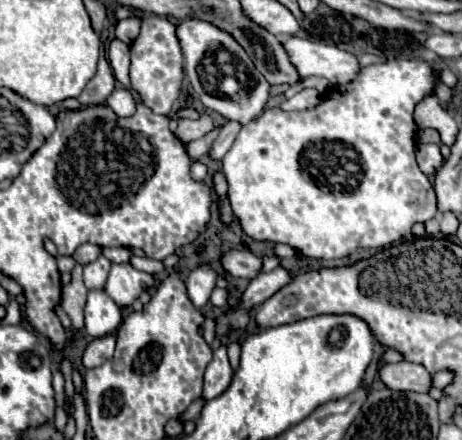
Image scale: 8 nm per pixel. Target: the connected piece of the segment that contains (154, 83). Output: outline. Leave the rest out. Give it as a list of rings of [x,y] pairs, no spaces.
[[[162,16],[144,18],[140,34],[130,46],[130,58],[132,58],[132,64],[130,64],[130,86],[132,86],[132,90],[136,90],[140,94],[140,102],[144,106],[148,106],[154,114],[168,116],[174,102],[180,98],[180,92],[182,92],[182,50],[180,50],[180,40],[176,38],[174,22],[170,18],[162,18]]]

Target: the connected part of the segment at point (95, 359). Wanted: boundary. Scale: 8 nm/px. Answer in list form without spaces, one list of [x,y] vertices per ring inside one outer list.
[[[108,334],[108,336],[102,336],[102,338],[92,340],[90,346],[84,350],[84,358],[82,358],[84,366],[86,368],[100,366],[108,358],[112,358],[114,348],[116,348],[116,334]]]

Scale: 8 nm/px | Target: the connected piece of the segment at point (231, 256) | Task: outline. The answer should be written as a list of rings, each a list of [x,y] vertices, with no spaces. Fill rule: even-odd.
[[[232,250],[226,256],[222,256],[224,268],[236,276],[236,278],[256,278],[262,272],[262,258],[252,254],[250,250]]]

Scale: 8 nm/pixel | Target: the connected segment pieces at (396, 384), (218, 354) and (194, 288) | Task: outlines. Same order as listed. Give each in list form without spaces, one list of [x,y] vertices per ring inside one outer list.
[[[406,360],[398,364],[384,364],[380,368],[380,380],[390,390],[410,390],[428,394],[428,390],[432,388],[432,374],[424,366]]]
[[[222,344],[220,348],[214,350],[214,358],[206,368],[204,374],[204,392],[202,398],[204,400],[212,400],[216,396],[220,396],[232,382],[232,368],[228,362],[227,348]]]
[[[202,264],[196,270],[192,270],[186,278],[186,286],[192,304],[196,308],[202,308],[216,286],[216,270],[212,268],[212,264]]]

